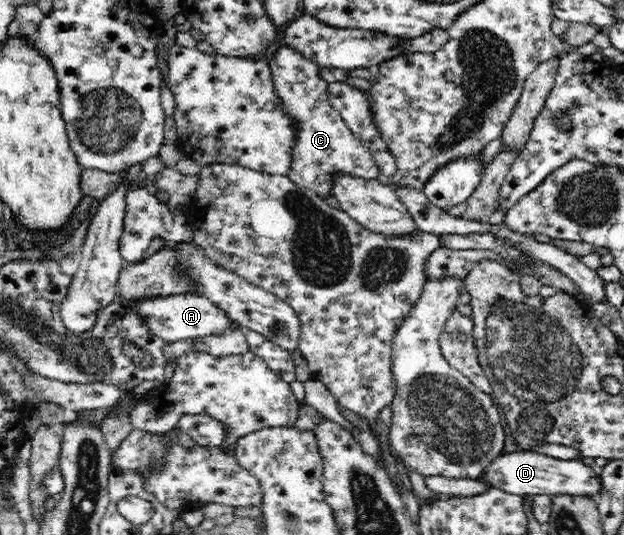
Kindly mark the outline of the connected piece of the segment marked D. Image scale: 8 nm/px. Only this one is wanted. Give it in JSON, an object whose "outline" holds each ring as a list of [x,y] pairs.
{"outline":[[[521,450],[504,453],[494,460],[489,470],[481,477],[488,486],[505,490],[517,496],[590,496],[595,498],[605,491],[601,476],[596,475],[590,465],[582,460],[556,460],[544,454]]]}

